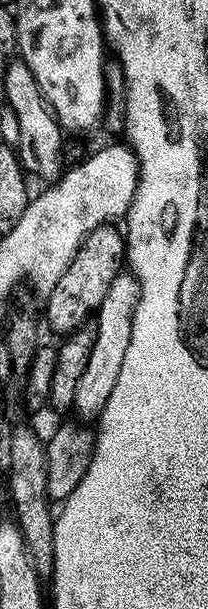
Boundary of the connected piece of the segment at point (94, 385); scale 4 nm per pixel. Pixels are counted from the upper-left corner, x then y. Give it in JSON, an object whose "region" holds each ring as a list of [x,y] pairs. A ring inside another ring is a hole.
{"region":[[[124,271],[113,279],[113,284],[102,300],[93,322],[96,325],[96,338],[89,354],[89,363],[78,380],[74,412],[83,419],[95,419],[103,412],[105,403],[109,403],[109,395],[113,395],[113,386],[117,384],[117,375],[121,375],[121,363],[125,359],[125,351],[129,351],[129,339],[133,335],[133,314],[139,302],[139,280],[134,273]]]}

